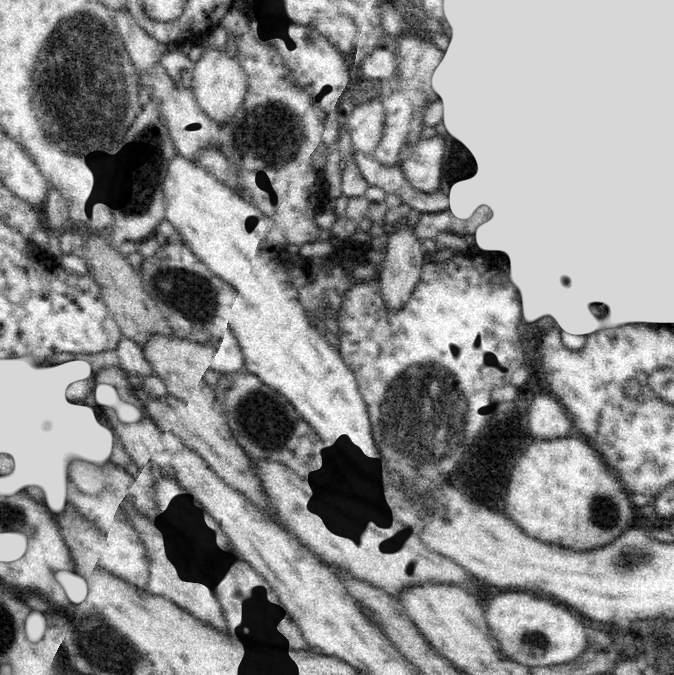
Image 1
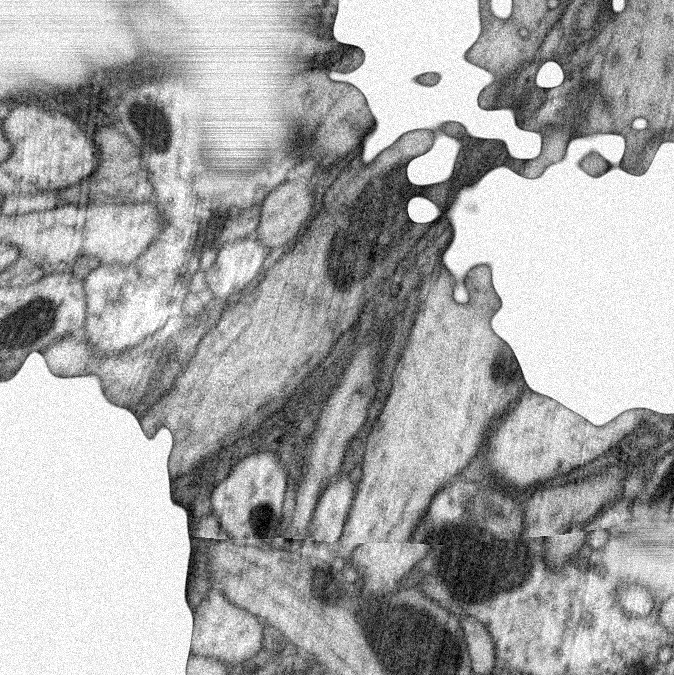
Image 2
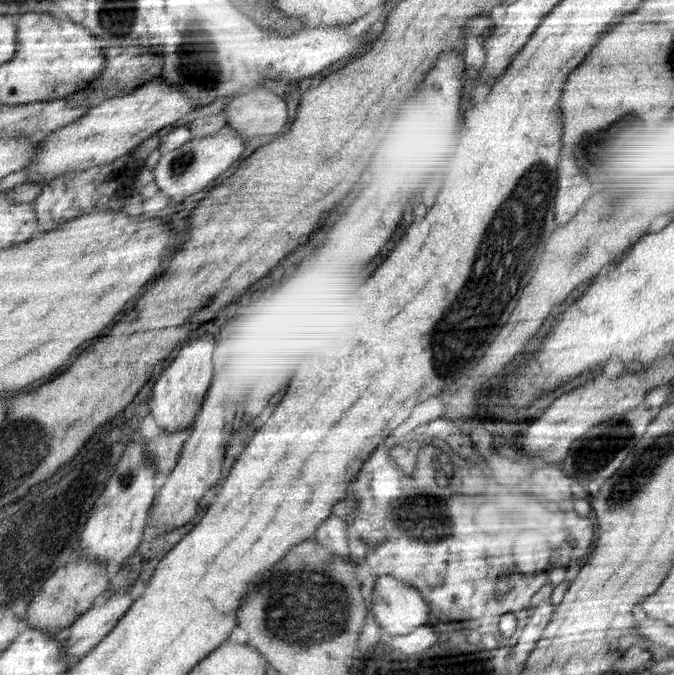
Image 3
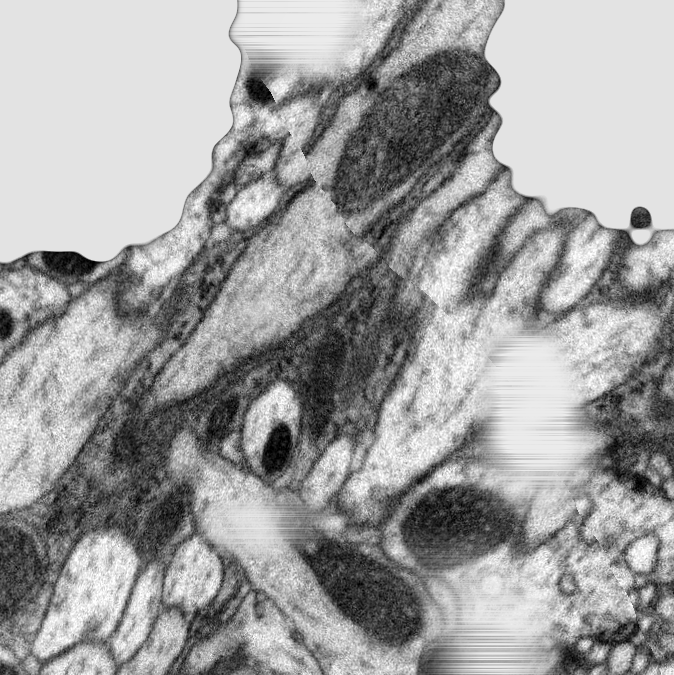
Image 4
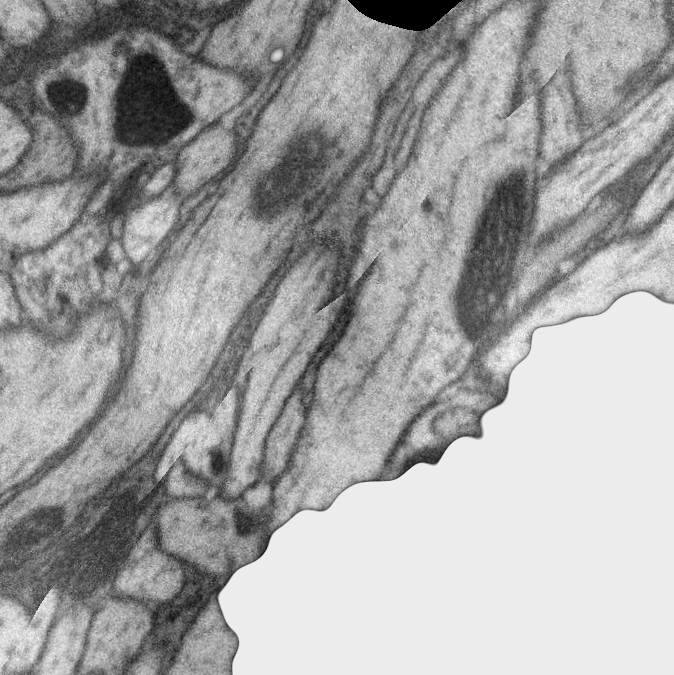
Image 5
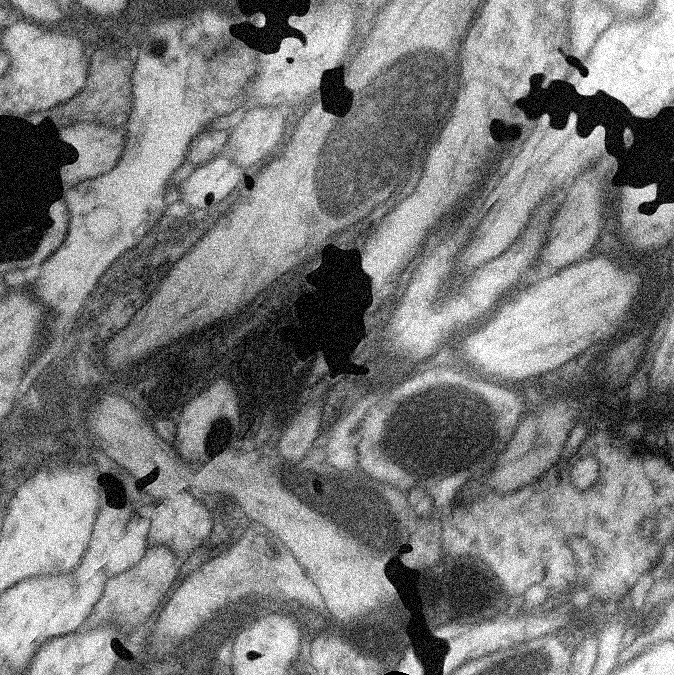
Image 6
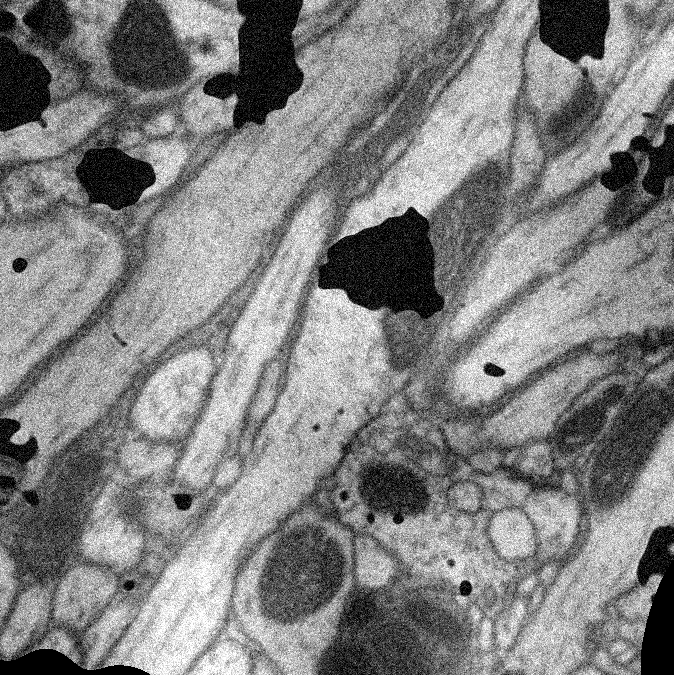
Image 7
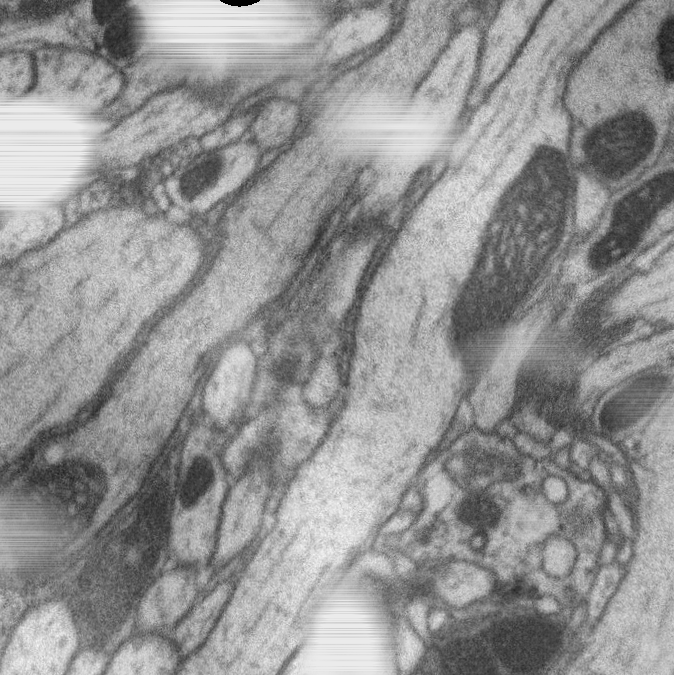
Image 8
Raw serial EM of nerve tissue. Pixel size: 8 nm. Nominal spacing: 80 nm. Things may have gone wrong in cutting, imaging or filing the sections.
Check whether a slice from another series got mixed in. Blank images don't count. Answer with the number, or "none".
1

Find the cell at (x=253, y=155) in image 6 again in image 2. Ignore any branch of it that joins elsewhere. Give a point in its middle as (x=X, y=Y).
(x=283, y=211)

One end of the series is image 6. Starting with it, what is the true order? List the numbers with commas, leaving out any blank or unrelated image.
6, 4, 2, 5, 7, 3, 8

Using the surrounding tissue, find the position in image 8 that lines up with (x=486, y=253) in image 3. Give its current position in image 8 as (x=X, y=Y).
(x=498, y=231)

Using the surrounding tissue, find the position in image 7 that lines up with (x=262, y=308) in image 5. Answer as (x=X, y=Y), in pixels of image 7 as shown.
(x=257, y=278)

